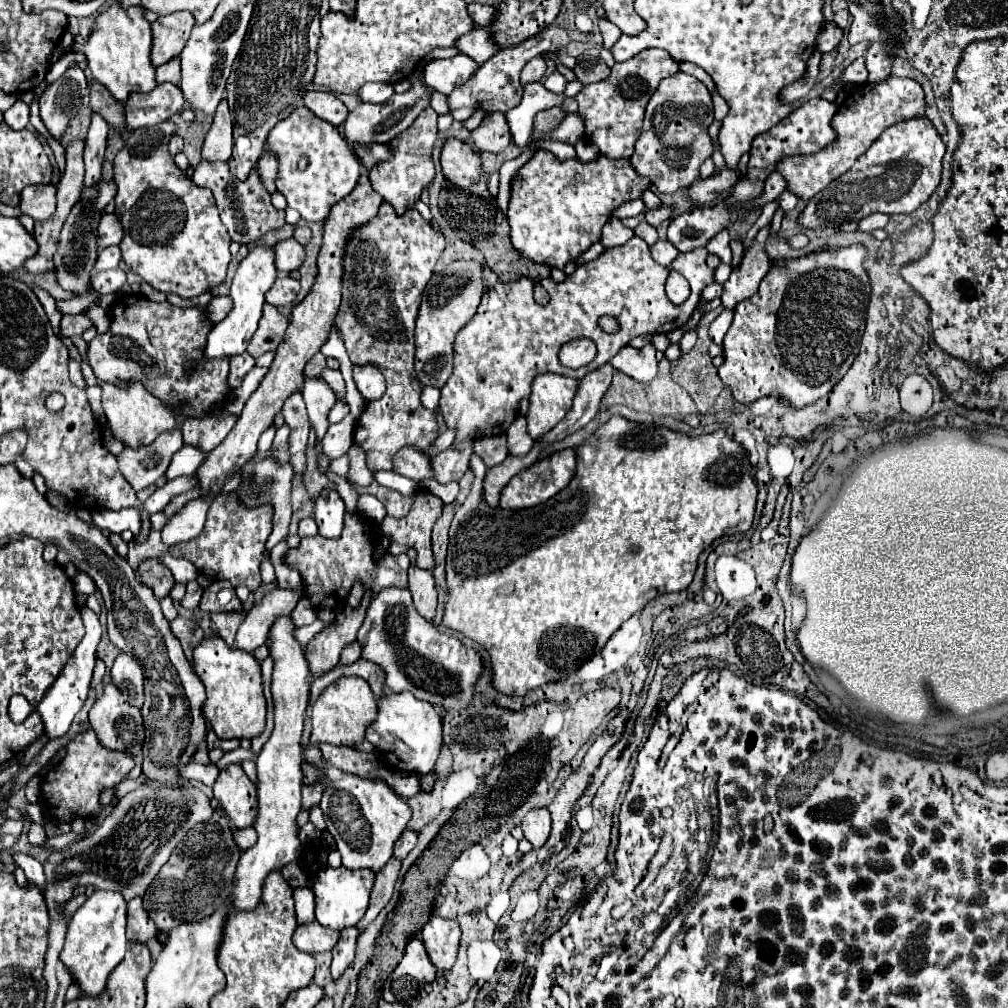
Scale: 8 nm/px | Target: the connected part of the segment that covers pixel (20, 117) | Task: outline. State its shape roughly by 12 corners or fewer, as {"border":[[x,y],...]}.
{"border":[[17,100],[5,112],[5,124],[23,130],[29,124],[29,104]]}

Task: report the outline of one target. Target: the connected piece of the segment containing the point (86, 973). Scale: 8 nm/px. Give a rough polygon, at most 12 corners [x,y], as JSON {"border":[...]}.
{"border":[[95,890],[59,958],[81,996],[99,998],[125,956],[127,902]]}

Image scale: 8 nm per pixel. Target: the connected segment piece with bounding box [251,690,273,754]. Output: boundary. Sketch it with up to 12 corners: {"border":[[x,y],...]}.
{"border":[[267,698],[267,726],[251,740],[251,750],[257,754],[273,732],[273,698]]}

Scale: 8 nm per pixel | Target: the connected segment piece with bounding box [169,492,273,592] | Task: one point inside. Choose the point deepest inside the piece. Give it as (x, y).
(232, 545)

